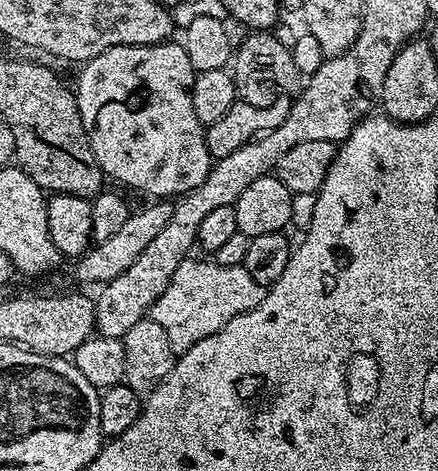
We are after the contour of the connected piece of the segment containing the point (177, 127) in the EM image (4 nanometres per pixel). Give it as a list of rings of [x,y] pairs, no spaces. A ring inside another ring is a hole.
[[[169,39],[161,41],[159,45],[115,45],[110,47],[106,51],[102,51],[102,55],[83,62],[81,69],[84,70],[81,71],[76,85],[74,84],[82,127],[86,131],[90,147],[94,151],[94,159],[98,159],[105,178],[112,180],[113,177],[118,184],[125,185],[128,189],[137,189],[140,193],[149,193],[149,198],[152,199],[176,199],[181,195],[188,194],[194,187],[198,187],[198,183],[202,183],[202,179],[206,179],[206,175],[211,171],[214,164],[214,159],[206,147],[205,126],[201,125],[198,115],[194,115],[194,103],[192,102],[194,70],[190,63],[190,55],[186,55],[183,44],[176,42],[175,45],[174,42],[175,40]]]

